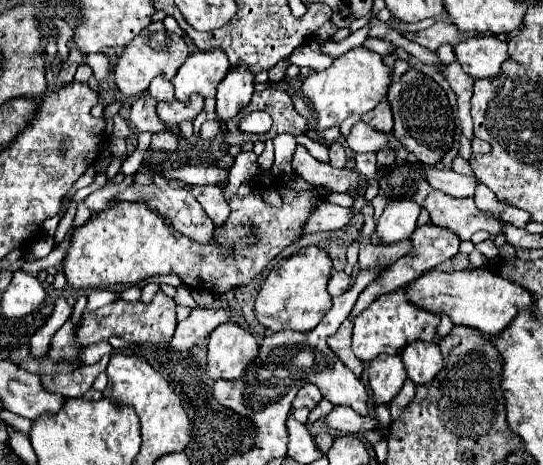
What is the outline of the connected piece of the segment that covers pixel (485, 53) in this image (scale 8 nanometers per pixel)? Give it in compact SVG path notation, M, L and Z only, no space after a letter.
M476 37L458 43L454 53L464 73L474 79L490 79L498 75L500 65L506 61L508 45L496 37Z

